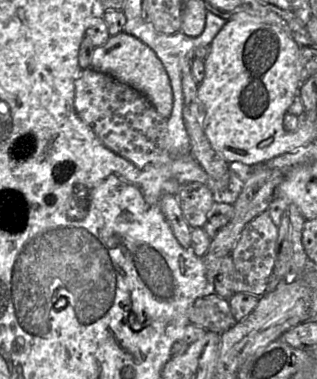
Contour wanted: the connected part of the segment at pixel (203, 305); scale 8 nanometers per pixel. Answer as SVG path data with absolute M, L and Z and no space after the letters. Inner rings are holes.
M216 292L199 297L194 301L189 310L189 321L207 331L219 334L236 323L236 319L231 313L229 300L220 297Z

